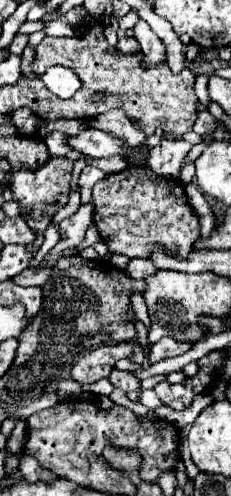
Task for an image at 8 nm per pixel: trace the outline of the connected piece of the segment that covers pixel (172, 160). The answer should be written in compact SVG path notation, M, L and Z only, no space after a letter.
M161 140L159 146L149 150L147 166L161 178L179 180L183 160L189 154L191 144L183 140Z

